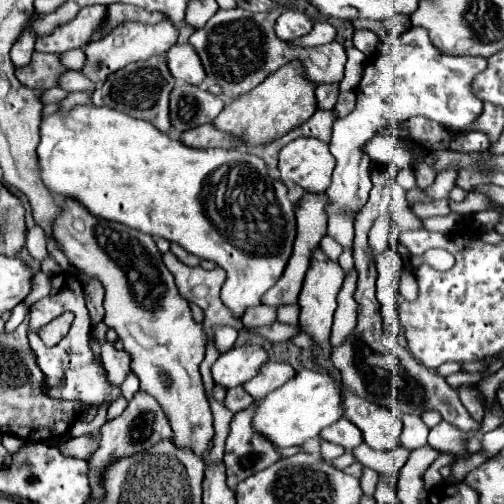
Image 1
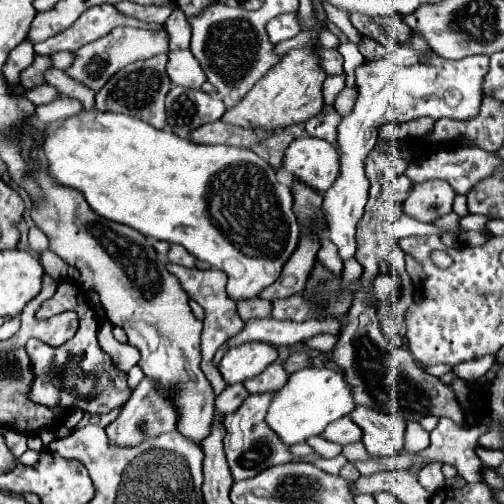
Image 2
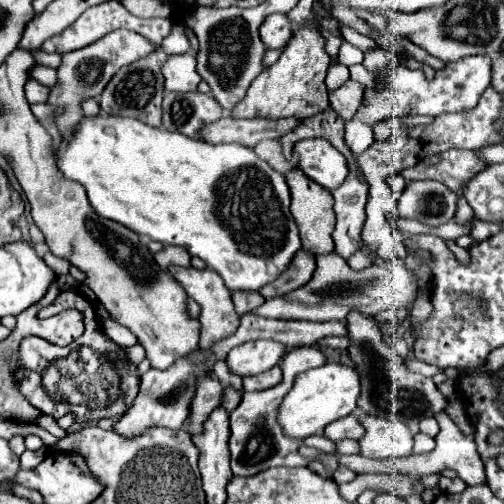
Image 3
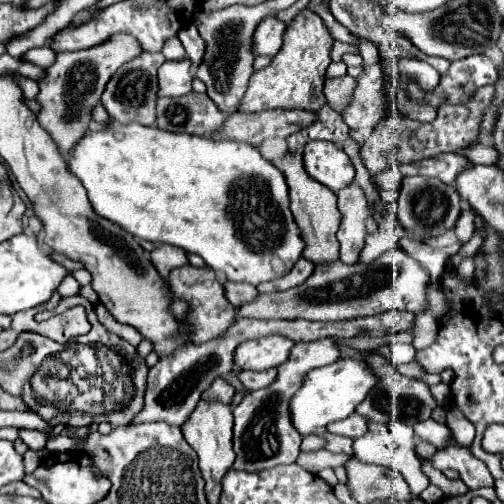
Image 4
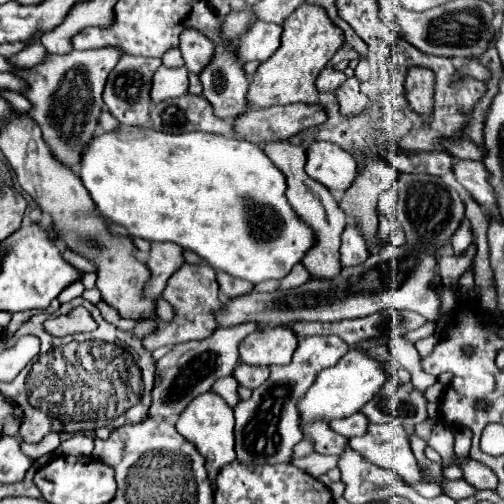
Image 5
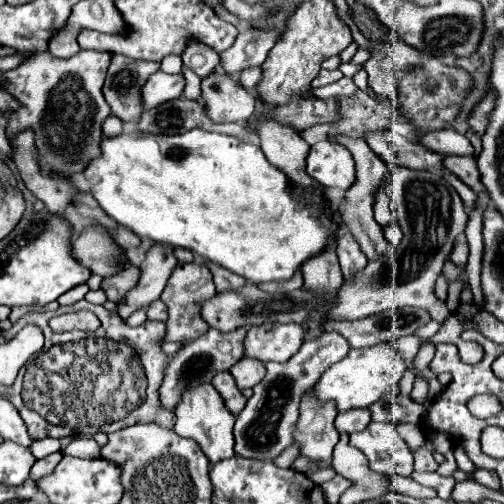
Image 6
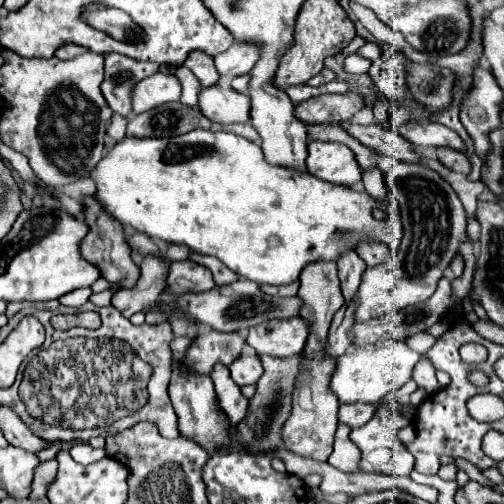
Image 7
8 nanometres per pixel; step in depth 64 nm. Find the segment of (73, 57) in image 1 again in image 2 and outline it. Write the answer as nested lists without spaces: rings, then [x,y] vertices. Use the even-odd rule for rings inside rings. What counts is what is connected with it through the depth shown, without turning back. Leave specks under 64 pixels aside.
[[[58,52],[58,54],[52,54],[50,60],[52,60],[52,66],[54,66],[54,68],[64,70],[64,68],[68,68],[68,66],[72,64],[72,52]]]

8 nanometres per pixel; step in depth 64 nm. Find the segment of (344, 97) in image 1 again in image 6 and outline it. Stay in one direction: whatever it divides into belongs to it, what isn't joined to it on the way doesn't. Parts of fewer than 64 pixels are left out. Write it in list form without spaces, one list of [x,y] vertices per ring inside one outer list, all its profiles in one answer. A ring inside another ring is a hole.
[[[320,70],[318,78],[312,80],[312,88],[332,84],[332,82],[336,82],[336,80],[340,80],[340,78],[342,78],[342,72],[340,72],[340,70],[332,70],[332,72],[330,72],[330,70]]]

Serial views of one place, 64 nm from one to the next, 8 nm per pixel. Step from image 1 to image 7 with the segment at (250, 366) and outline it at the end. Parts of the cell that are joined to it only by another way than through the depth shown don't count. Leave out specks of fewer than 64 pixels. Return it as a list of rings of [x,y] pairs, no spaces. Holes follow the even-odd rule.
[[[296,316],[290,320],[268,320],[250,328],[248,344],[258,354],[268,354],[276,358],[296,356],[302,352],[310,334],[308,320]]]

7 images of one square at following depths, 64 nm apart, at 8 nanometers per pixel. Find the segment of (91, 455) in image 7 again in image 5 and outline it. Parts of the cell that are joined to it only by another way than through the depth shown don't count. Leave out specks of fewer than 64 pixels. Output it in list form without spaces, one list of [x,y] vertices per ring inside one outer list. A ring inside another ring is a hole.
[[[74,434],[64,440],[54,451],[59,456],[90,456],[94,450],[94,438],[86,434]]]

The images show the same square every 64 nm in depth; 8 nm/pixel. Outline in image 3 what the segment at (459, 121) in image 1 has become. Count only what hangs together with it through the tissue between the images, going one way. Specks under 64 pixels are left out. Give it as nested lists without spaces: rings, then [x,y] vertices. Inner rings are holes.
[[[466,56],[462,62],[450,62],[446,64],[444,70],[436,72],[436,78],[432,82],[426,80],[422,70],[408,70],[406,66],[398,64],[392,66],[392,76],[382,76],[386,82],[376,84],[374,76],[366,72],[362,64],[350,66],[350,78],[364,84],[368,90],[368,96],[364,98],[362,106],[358,108],[356,116],[346,122],[346,144],[354,154],[364,152],[372,142],[374,142],[374,132],[372,124],[390,116],[406,116],[406,114],[430,114],[438,116],[442,112],[464,112],[472,110],[478,104],[480,94],[488,88],[492,80],[492,60],[488,56]],[[350,170],[346,182],[332,192],[334,196],[334,212],[336,212],[336,230],[332,234],[336,244],[336,254],[342,258],[350,258],[356,250],[362,248],[362,228],[366,220],[366,200],[368,186],[358,180],[356,172]]]

